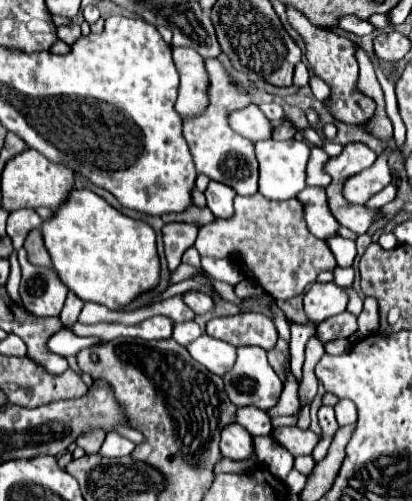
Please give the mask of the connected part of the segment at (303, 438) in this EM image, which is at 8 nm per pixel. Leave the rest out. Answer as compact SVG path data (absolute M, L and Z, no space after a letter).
M280 427L274 429L276 439L294 455L310 455L314 451L314 447L318 445L318 435L308 431L302 431L298 427Z

